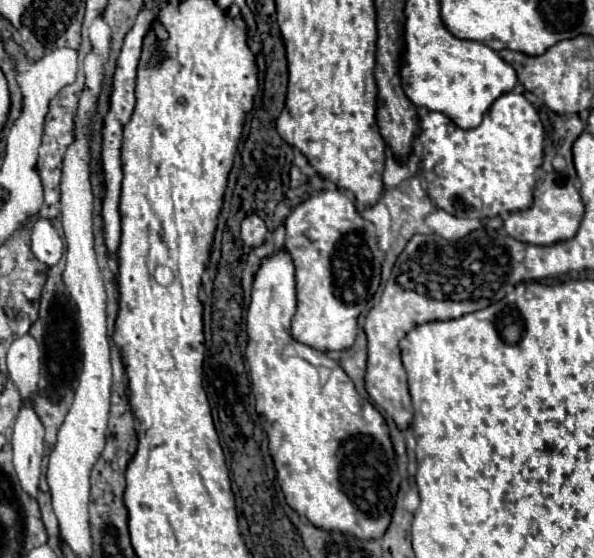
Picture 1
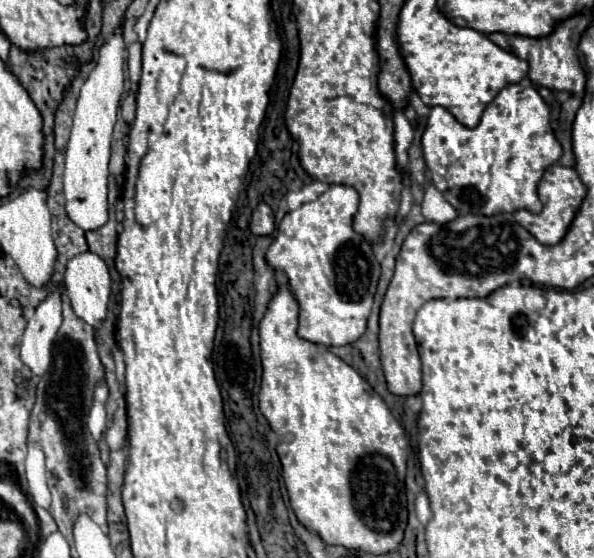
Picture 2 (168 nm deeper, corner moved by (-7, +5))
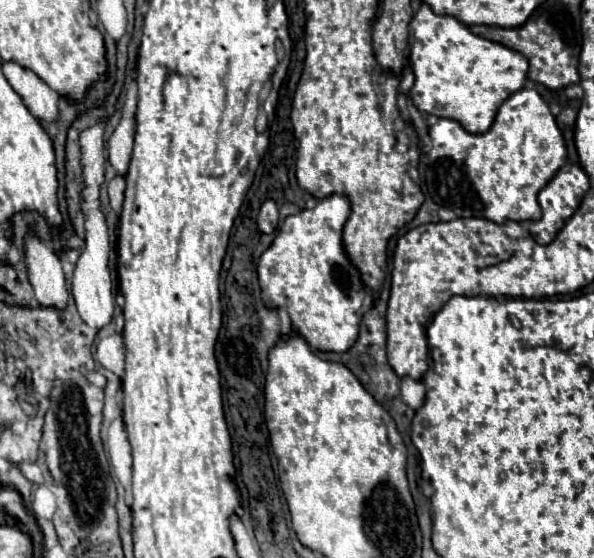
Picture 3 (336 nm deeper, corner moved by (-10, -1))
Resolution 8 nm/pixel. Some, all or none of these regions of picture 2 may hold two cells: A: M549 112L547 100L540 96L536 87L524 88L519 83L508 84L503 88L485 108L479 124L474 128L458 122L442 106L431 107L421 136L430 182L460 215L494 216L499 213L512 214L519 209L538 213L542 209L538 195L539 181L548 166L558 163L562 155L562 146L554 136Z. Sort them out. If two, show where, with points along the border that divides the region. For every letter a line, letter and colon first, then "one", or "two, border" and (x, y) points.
A: one

